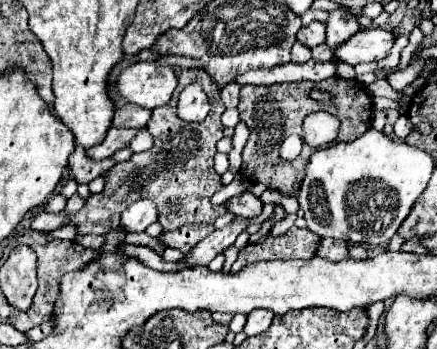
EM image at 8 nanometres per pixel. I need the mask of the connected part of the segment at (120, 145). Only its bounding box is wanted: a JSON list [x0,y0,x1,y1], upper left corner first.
[88,127,138,159]

